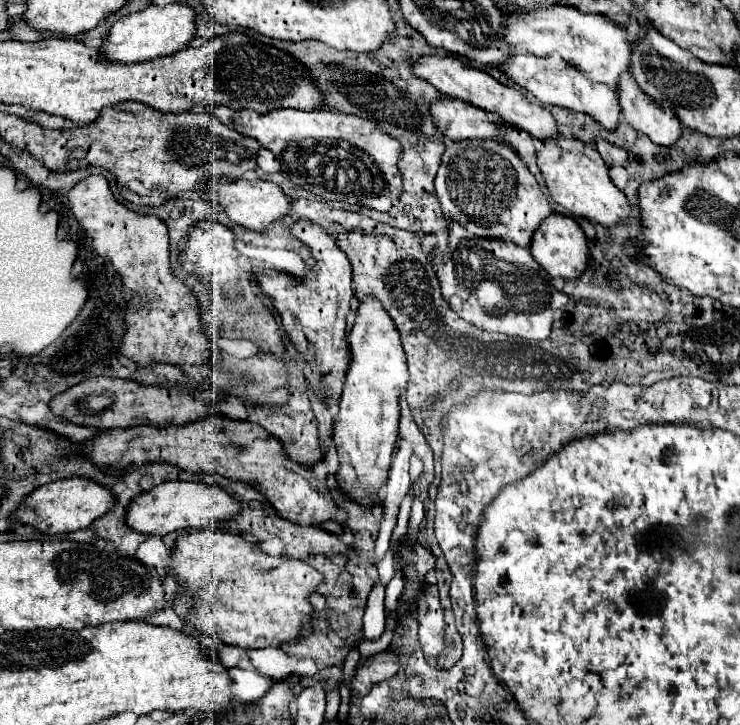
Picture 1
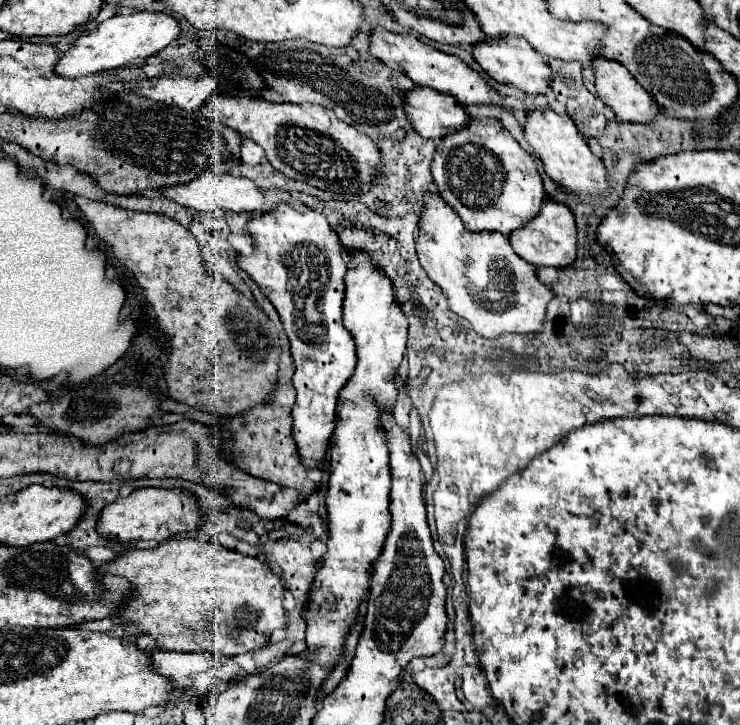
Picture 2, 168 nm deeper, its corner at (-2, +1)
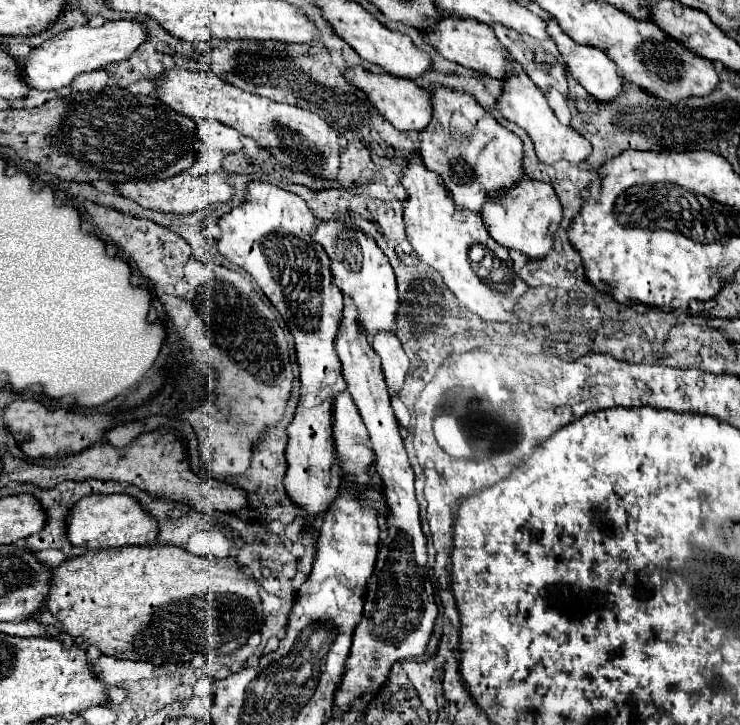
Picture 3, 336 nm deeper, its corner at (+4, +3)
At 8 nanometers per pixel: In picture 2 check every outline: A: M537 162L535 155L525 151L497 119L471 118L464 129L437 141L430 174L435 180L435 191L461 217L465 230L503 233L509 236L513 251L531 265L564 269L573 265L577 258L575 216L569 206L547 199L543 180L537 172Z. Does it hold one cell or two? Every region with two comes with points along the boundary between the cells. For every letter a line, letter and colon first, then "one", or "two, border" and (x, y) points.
A: two, border (547, 199), (540, 206), (540, 210), (535, 217), (508, 235)

